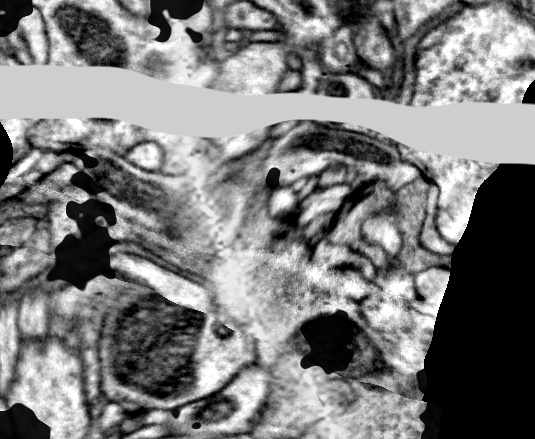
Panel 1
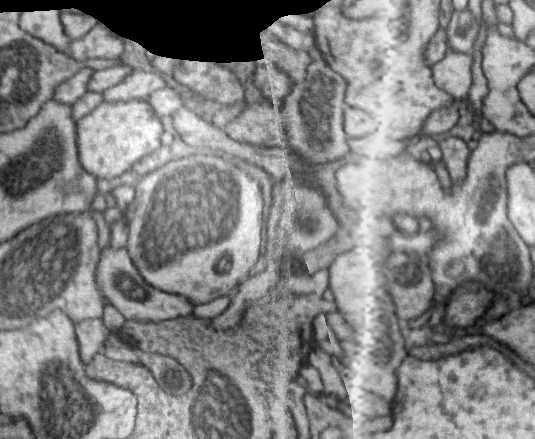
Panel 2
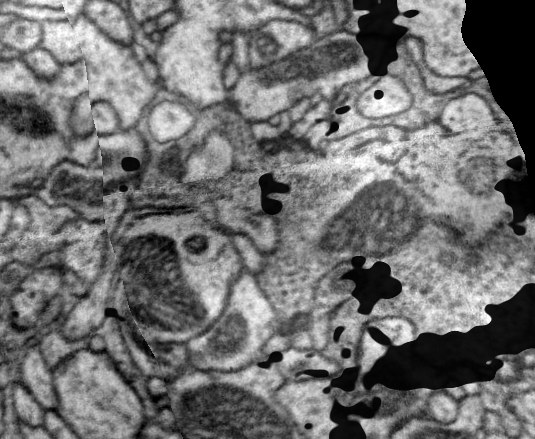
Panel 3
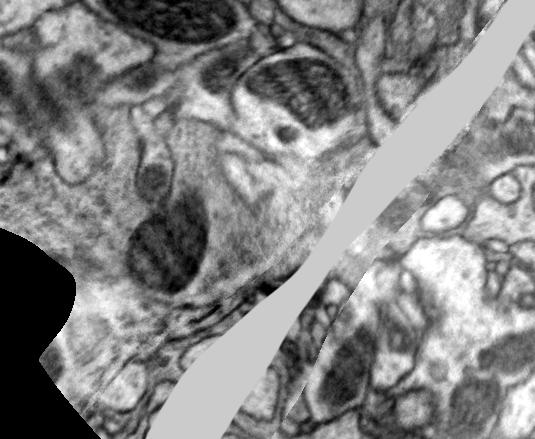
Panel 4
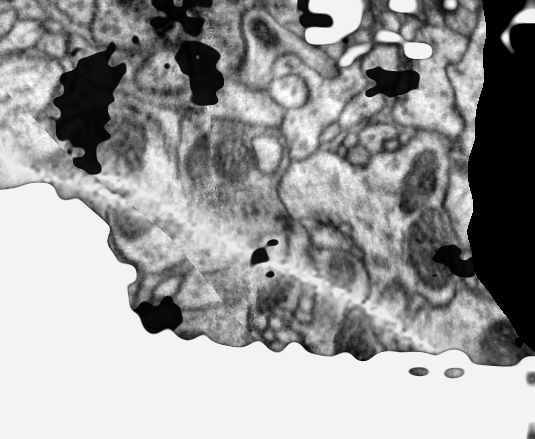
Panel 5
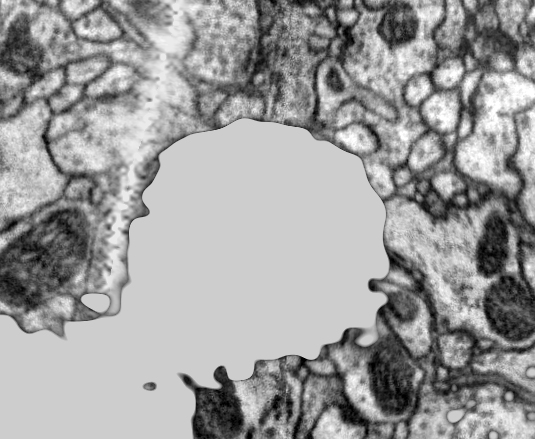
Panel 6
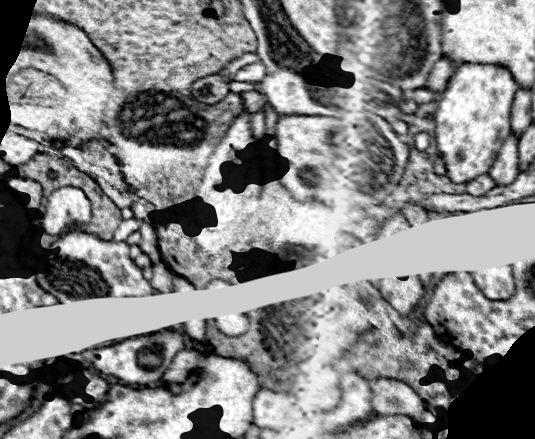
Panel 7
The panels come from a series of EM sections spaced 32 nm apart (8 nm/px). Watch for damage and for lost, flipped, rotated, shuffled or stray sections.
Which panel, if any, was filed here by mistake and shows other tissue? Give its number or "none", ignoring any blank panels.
none

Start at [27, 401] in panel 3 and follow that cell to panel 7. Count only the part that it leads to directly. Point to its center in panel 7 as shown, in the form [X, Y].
[530, 145]

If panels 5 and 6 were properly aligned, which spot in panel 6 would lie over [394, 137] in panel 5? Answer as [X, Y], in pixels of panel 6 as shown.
[463, 191]

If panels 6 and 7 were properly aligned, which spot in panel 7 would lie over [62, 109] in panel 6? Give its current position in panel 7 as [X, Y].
[513, 107]

